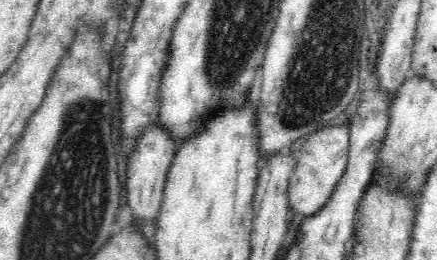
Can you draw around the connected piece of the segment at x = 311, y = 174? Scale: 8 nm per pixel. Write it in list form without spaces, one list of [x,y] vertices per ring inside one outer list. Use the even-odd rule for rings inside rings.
[[[343,121],[341,125],[327,125],[313,132],[301,145],[295,167],[288,181],[288,204],[294,213],[309,217],[326,204],[346,170],[349,148],[349,126],[343,125]]]

